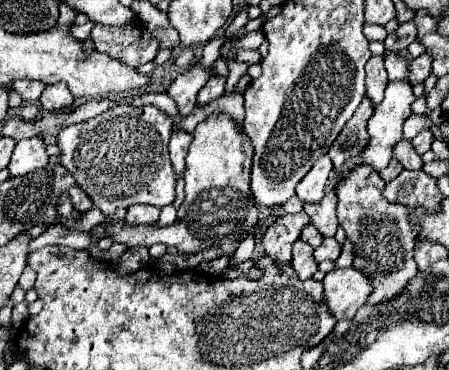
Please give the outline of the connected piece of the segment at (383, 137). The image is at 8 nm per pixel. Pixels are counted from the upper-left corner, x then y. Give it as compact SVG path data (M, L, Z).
M402 79L402 81L390 81L386 85L386 93L384 93L384 99L380 105L374 107L374 115L370 117L368 121L368 133L370 133L370 145L362 151L362 159L366 165L372 165L376 171L380 171L382 167L388 165L390 157L392 157L392 149L394 145L402 139L402 125L404 121L412 115L412 109L410 105L414 103L414 93L412 93L412 85Z

